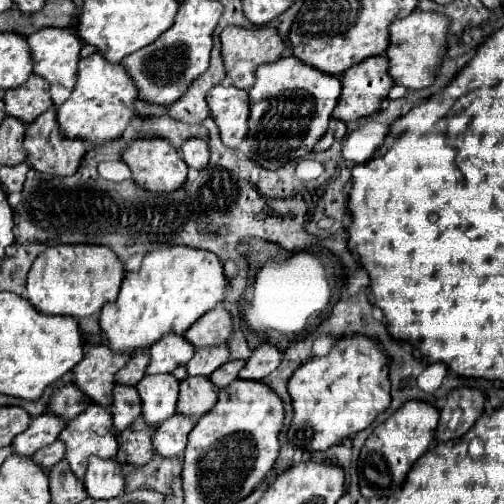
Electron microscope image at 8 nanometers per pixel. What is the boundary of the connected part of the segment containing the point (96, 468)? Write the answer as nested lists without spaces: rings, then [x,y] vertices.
[[[90,458],[84,476],[84,488],[94,500],[116,498],[124,490],[124,466],[116,460]]]

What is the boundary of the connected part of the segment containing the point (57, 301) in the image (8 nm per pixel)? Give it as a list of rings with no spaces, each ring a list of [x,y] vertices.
[[[50,246],[32,264],[26,282],[26,300],[46,316],[84,318],[100,312],[108,302],[114,302],[124,268],[108,246]]]

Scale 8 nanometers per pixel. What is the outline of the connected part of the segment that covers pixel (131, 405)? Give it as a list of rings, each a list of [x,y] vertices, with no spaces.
[[[114,386],[114,400],[110,406],[112,426],[116,432],[126,430],[140,416],[140,396],[134,386]]]

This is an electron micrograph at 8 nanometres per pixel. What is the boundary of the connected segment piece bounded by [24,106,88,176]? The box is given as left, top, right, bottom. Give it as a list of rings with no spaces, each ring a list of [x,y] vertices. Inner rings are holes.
[[[54,106],[44,112],[32,126],[26,126],[24,150],[28,154],[28,164],[44,174],[52,176],[72,176],[84,154],[84,142],[64,142],[56,134],[56,110]]]

